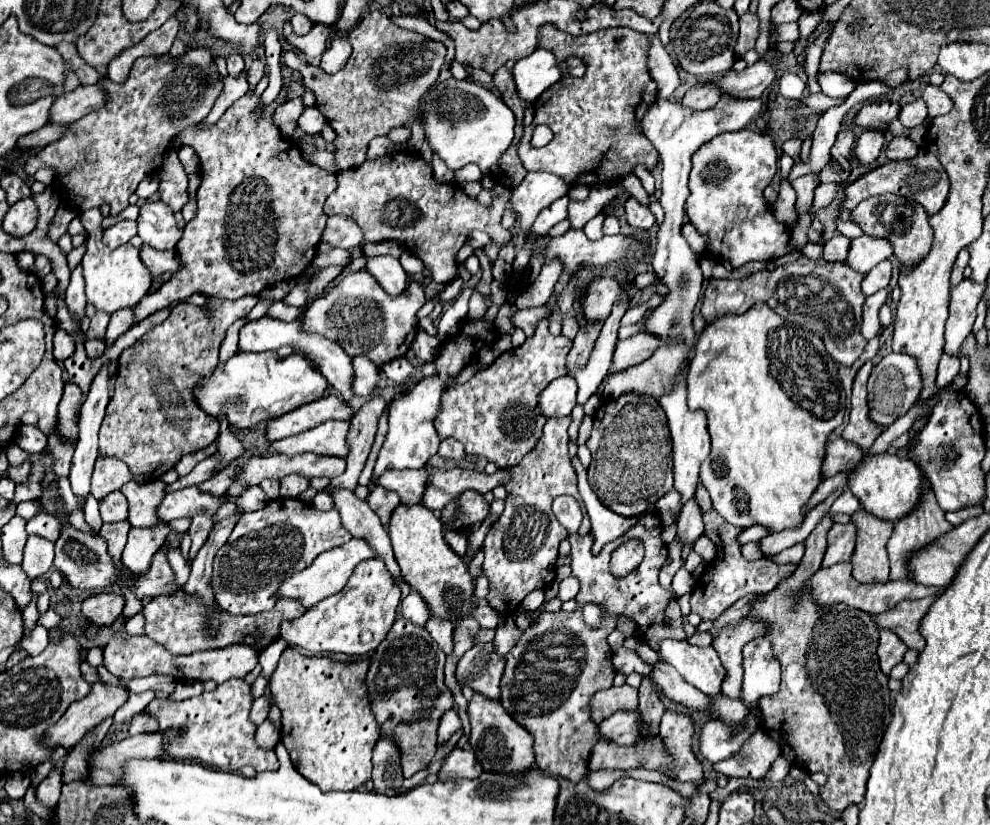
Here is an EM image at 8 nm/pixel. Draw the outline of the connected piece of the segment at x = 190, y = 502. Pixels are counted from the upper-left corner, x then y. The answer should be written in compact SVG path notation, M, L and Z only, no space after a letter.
M187 487L175 493L165 495L165 499L157 507L157 517L163 523L173 521L175 517L191 517L191 559L207 541L207 535L213 525L213 513L223 505L223 497L213 497L207 493L199 493L197 487Z

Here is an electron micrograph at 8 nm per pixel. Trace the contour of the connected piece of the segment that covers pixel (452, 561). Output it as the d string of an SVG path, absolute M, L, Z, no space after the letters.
M399 503L389 521L389 537L393 543L395 559L407 575L407 583L421 593L435 617L457 623L459 617L473 613L473 583L463 559L451 551L443 539L443 523L425 505Z

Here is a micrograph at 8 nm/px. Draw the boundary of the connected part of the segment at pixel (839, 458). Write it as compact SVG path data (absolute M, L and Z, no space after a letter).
M843 437L831 439L831 441L827 441L827 447L825 447L825 459L821 465L821 473L825 479L833 477L833 475L853 467L859 457L863 457L863 451L857 445L853 445L851 441L845 441Z

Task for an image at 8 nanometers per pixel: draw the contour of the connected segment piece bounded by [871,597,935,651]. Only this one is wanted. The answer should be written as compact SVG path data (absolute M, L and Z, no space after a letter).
M935 597L905 599L885 613L871 615L871 619L877 623L879 629L889 629L895 635L899 635L899 639L909 649L921 651L925 647L925 643L923 643L923 637L919 635L919 623L933 601L935 601Z

